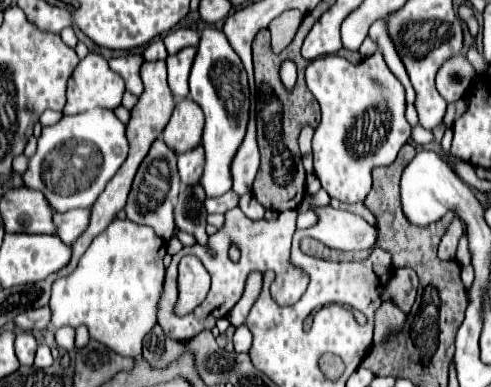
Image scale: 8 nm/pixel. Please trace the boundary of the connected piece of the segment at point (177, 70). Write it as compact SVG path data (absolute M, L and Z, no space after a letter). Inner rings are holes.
M185 47L175 55L169 55L165 59L167 63L167 73L169 73L169 89L173 91L173 97L177 101L183 99L183 95L189 95L189 71L193 65L193 57L195 57L195 47Z

